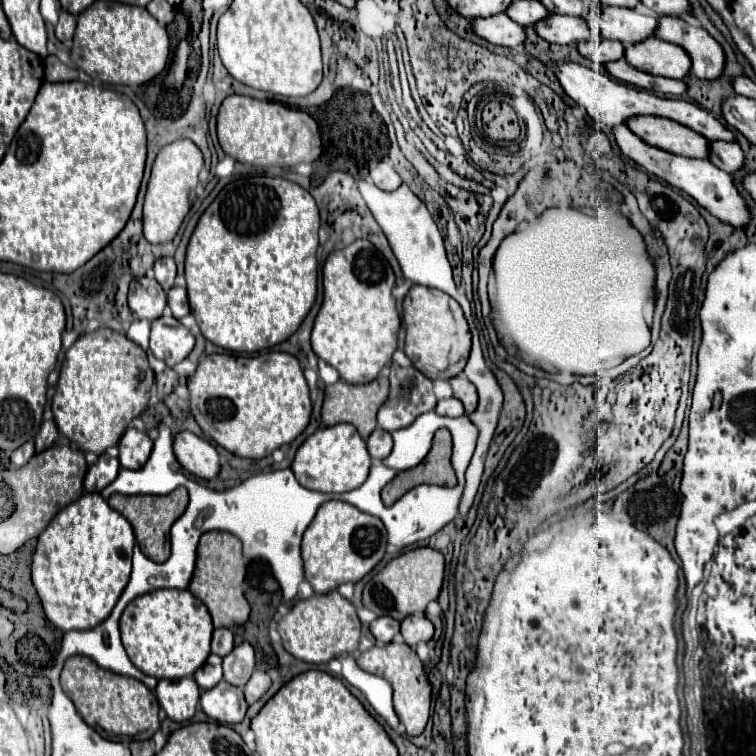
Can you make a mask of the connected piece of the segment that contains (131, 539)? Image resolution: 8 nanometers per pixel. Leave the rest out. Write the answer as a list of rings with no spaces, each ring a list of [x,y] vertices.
[[[83,494],[77,502],[63,508],[55,520],[45,528],[45,532],[39,536],[37,550],[33,556],[31,572],[33,572],[33,584],[37,588],[37,594],[43,602],[47,620],[63,630],[91,630],[97,624],[103,622],[117,604],[121,592],[125,590],[131,574],[131,552],[135,546],[135,536],[131,524],[115,512],[101,494]]]

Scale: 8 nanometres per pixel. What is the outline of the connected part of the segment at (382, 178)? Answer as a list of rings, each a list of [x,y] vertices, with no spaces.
[[[379,162],[379,164],[371,170],[371,178],[373,178],[373,182],[375,182],[379,188],[383,188],[383,190],[387,190],[387,192],[397,190],[397,188],[401,186],[401,178],[399,178],[399,174],[395,172],[395,168],[393,168],[389,162]]]

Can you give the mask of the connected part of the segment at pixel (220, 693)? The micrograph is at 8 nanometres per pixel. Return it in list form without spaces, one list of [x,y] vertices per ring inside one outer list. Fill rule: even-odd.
[[[221,680],[215,688],[201,694],[201,708],[209,718],[221,724],[237,724],[245,718],[249,706],[241,688]]]

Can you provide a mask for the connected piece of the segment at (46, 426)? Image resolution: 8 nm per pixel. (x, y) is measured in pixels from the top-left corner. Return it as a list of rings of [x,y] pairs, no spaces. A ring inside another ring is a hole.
[[[43,422],[41,430],[39,430],[37,438],[35,438],[35,450],[43,452],[43,450],[51,448],[57,442],[57,438],[59,438],[59,430],[57,430],[55,422]]]

